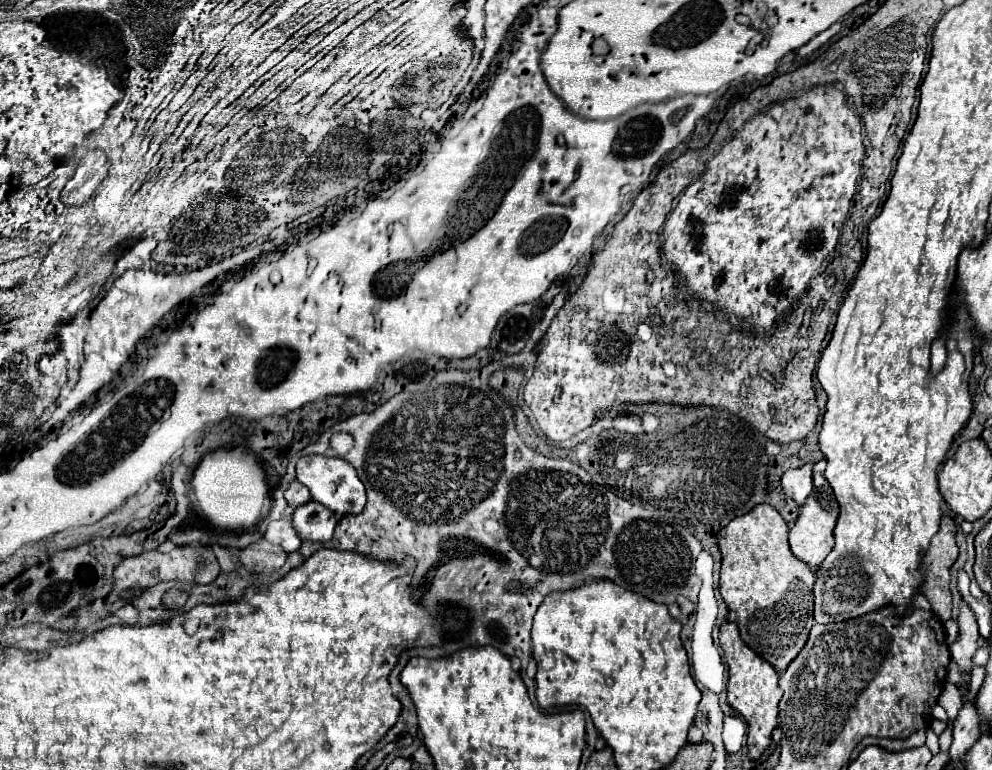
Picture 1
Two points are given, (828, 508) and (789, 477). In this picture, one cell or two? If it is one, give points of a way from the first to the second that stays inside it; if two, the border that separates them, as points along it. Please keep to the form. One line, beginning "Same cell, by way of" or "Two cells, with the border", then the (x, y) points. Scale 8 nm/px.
Two cells, with the border (800, 507), (803, 504), (805, 504), (807, 498), (809, 497), (809, 494), (813, 491), (814, 482), (812, 475), (814, 473)

